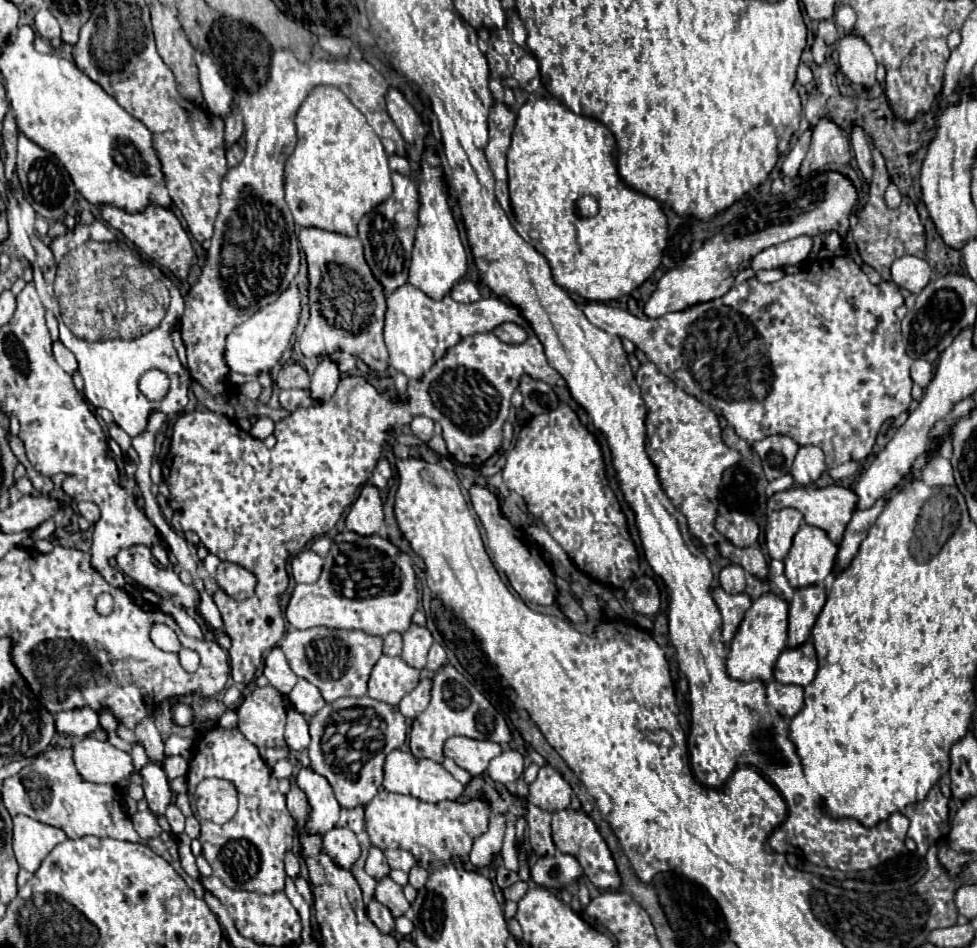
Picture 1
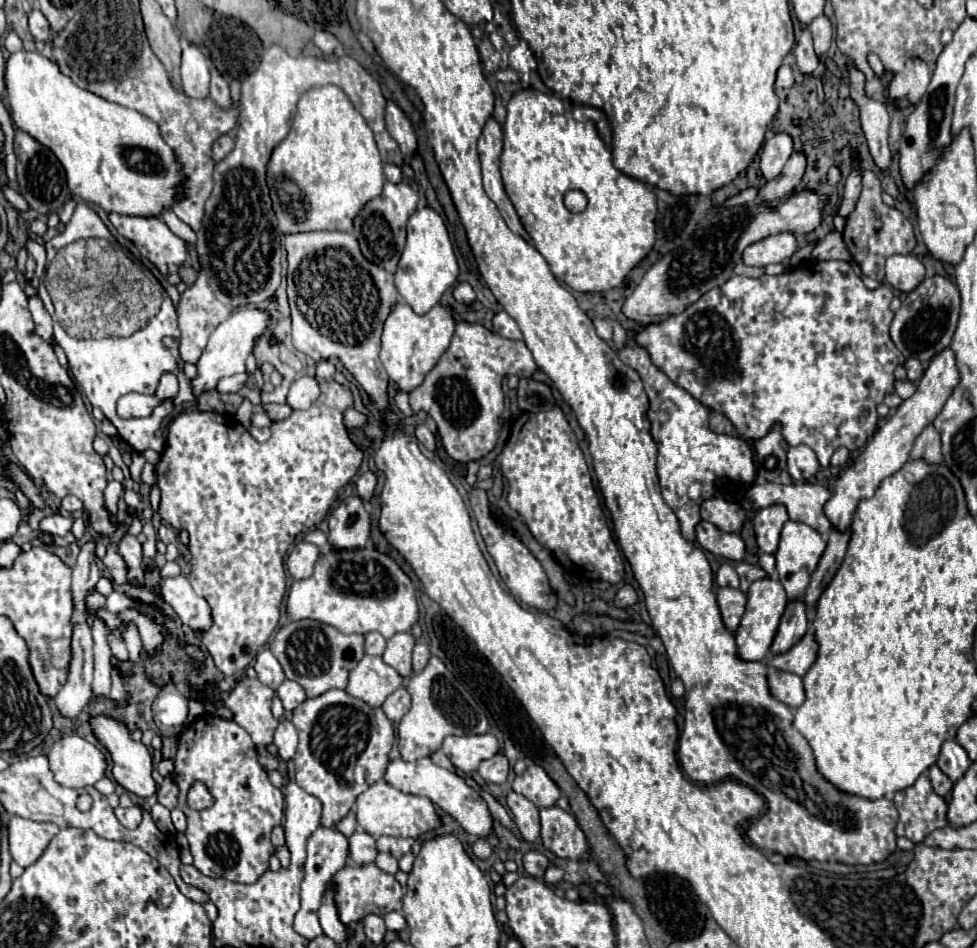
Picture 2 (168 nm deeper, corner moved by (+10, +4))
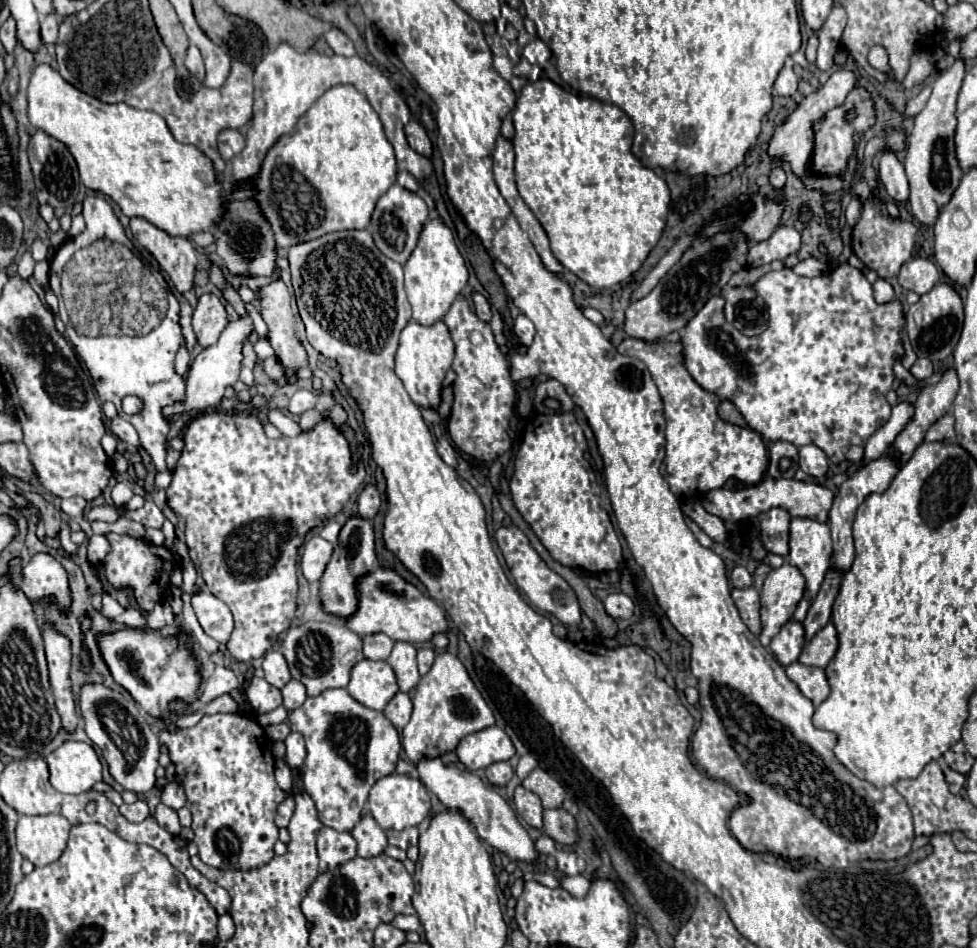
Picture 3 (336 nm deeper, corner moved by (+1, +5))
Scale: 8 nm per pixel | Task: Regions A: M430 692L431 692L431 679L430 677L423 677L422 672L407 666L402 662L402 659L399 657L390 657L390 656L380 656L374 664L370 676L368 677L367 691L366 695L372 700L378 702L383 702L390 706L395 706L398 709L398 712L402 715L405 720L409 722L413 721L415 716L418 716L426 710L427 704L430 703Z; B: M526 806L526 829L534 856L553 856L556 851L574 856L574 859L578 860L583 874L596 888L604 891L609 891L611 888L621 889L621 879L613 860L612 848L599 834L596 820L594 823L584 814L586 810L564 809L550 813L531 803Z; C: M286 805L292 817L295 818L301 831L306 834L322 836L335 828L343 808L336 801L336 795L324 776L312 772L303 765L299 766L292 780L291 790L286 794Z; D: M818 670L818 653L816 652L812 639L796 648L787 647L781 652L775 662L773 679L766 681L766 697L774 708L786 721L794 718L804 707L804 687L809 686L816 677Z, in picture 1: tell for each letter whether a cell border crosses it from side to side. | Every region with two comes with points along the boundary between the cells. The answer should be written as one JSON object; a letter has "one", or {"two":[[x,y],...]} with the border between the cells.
{"A":{"two":[[422,676],[416,685],[398,702],[397,707]]},"B":{"two":[[552,813],[550,818],[550,835],[557,850]]},"C":{"two":[[292,784],[301,791],[309,808],[301,827]]},"D":{"two":[[774,678],[782,683],[795,683],[803,687]]}}

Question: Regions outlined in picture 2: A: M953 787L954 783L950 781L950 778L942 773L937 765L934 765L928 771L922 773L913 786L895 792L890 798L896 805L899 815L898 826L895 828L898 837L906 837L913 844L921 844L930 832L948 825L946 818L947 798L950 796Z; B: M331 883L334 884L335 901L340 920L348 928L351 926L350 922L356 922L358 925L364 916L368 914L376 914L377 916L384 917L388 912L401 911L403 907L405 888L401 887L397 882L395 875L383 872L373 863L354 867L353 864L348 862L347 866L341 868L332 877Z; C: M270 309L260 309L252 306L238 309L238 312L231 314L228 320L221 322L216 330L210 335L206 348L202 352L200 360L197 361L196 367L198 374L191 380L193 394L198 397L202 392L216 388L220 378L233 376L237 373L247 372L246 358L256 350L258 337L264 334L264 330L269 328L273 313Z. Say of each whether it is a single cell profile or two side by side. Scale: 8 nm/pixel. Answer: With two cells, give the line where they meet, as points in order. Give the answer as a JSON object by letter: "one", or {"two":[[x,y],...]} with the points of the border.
{"A":{"two":[[927,771],[931,787],[938,794],[946,798]]},"B":"one","C":"one"}

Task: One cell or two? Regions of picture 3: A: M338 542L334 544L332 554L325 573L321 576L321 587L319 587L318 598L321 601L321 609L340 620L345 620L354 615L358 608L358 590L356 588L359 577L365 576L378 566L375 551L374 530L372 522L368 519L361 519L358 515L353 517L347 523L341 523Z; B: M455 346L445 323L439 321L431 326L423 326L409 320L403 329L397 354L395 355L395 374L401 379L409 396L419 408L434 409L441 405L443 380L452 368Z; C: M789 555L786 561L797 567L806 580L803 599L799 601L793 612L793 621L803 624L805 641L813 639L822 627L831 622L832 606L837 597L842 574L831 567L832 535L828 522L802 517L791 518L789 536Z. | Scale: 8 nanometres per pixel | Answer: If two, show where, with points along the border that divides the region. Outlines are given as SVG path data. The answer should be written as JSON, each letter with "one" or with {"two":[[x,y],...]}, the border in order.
{"A":"one","B":"one","C":{"two":[[830,569],[824,576],[816,596],[810,602],[802,622]]}}

